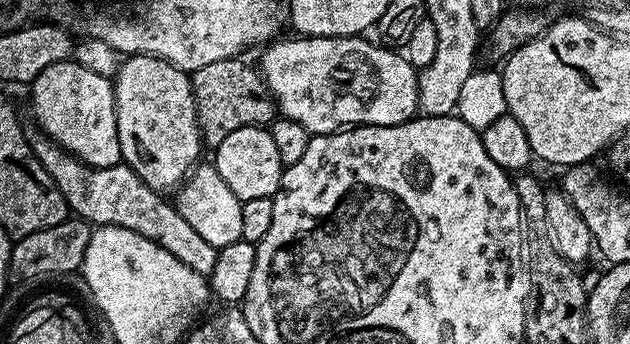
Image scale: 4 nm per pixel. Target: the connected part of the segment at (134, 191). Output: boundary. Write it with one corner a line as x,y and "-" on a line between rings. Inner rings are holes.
25,127
24,133
30,142
30,150
34,150
34,158
42,162
42,170
54,178
54,186
62,194
69,209
87,224
105,228
106,226
122,226
126,230
134,230
134,234
142,234
142,238
150,238
162,250
170,250
178,262
190,266
190,270
199,276
208,278
214,270
217,248
210,246
206,238
202,238
178,214
175,203
168,204
161,193
156,192
142,178
138,178
135,170
121,162
105,168
91,168
76,159
64,148
58,146
49,136
44,135
39,127

